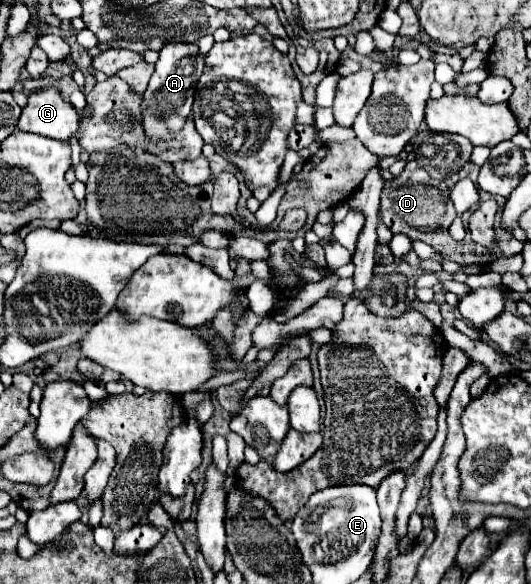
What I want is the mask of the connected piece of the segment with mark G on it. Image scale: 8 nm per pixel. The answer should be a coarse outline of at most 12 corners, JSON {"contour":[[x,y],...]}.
{"contour":[[55,87],[29,95],[17,127],[67,141],[79,113]]}

